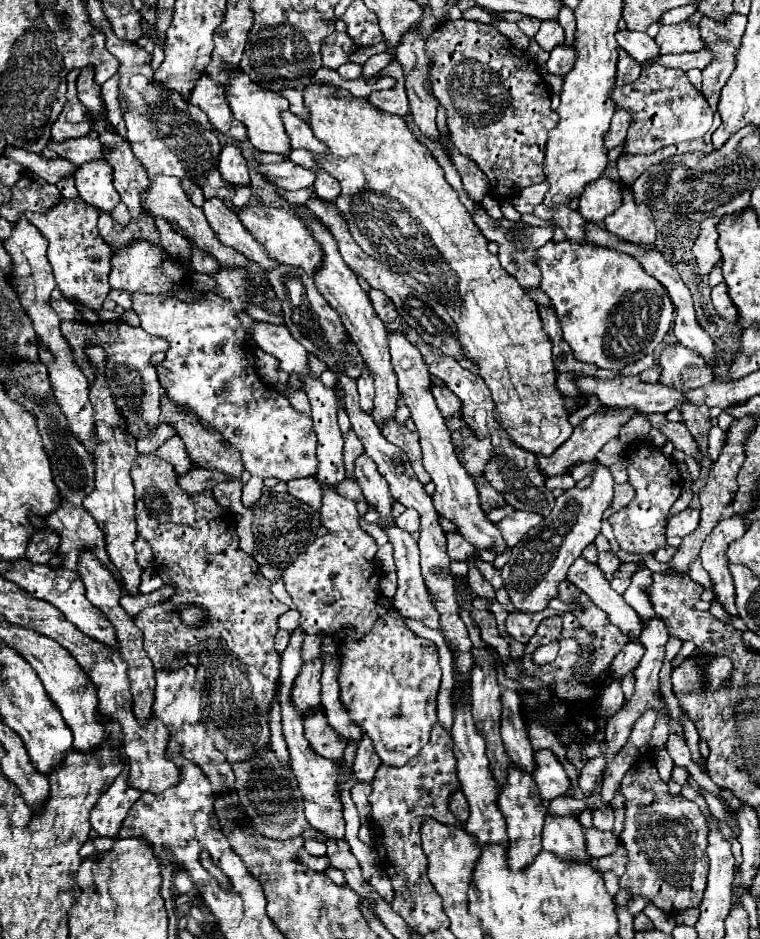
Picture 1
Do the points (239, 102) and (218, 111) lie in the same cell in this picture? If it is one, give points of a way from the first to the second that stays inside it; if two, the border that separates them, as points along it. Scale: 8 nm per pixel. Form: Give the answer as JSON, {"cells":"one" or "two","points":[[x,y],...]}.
{"cells":"two","points":[[223,86],[224,100],[227,102],[227,105],[231,108],[232,114],[235,116],[235,119],[243,123],[243,125],[247,128],[248,139]]}

